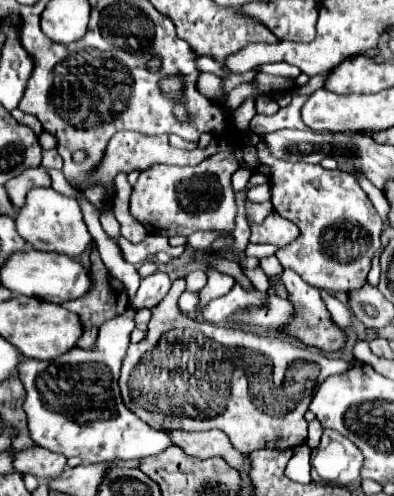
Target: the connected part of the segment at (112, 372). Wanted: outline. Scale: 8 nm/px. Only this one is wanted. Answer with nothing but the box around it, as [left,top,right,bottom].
[17,309,171,463]

